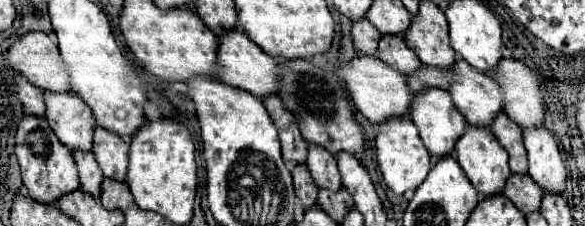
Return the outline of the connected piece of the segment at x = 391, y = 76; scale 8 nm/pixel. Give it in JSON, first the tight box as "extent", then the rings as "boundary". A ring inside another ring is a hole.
{"extent":[341,56,413,122],"boundary":[[[355,56],[347,64],[341,66],[341,78],[347,84],[347,90],[353,98],[355,108],[369,120],[369,122],[383,122],[387,116],[407,116],[413,92],[407,86],[407,78],[393,70],[389,64],[379,60],[377,56]]]}

